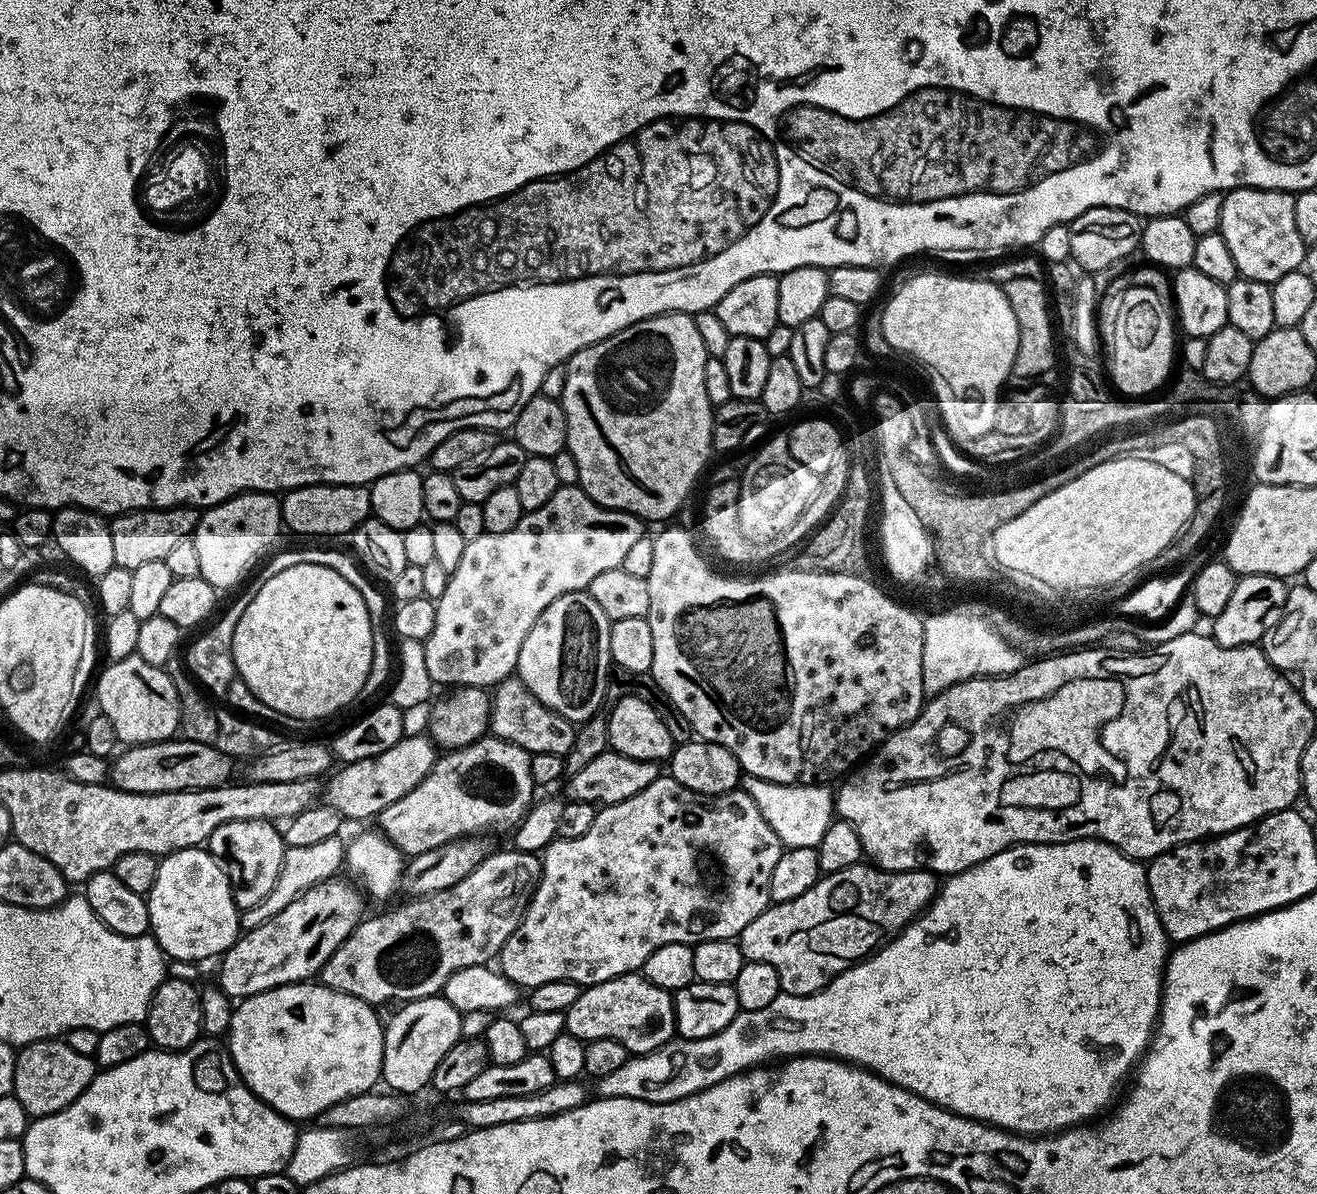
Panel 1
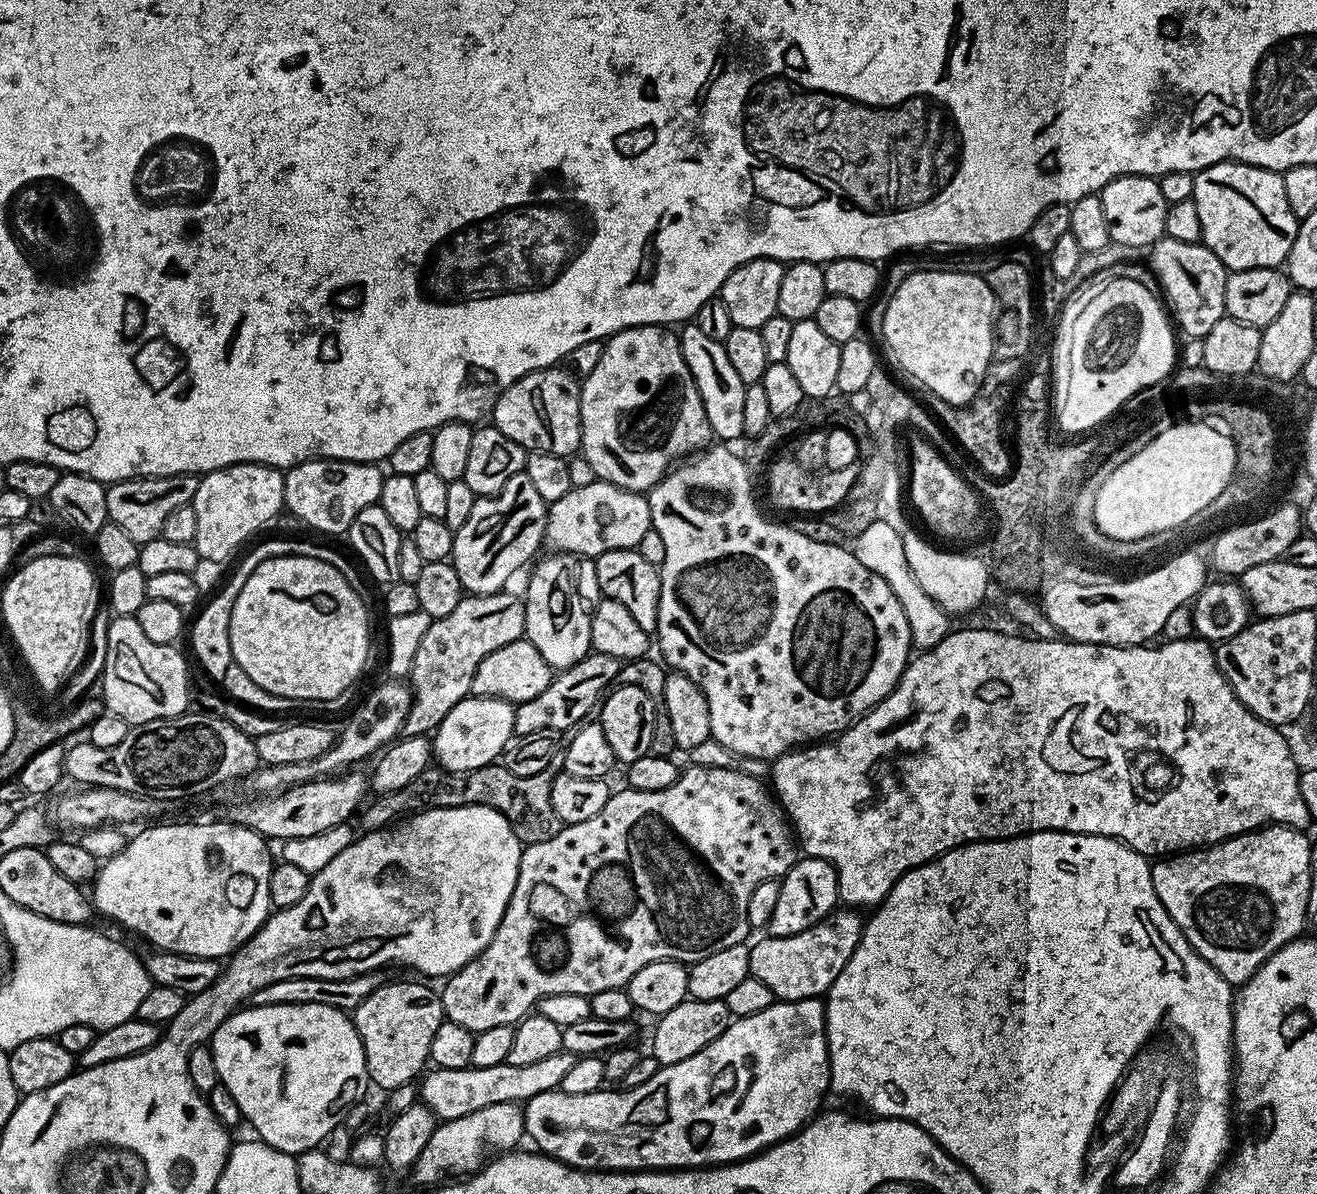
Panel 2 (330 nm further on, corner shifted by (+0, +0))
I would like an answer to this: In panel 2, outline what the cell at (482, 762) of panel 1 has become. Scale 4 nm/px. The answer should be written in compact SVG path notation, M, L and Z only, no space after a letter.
M589 651L578 663L569 668L557 671L550 686L525 704L515 705L514 733L517 737L534 734L538 730L573 726L585 719L590 706L599 701L609 691L610 685L620 672L621 661L610 658L601 652Z

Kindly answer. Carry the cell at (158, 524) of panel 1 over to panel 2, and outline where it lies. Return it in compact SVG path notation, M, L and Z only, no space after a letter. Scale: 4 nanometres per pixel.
M190 472L177 476L139 476L133 480L119 480L106 488L109 521L122 526L122 530L126 530L126 535L134 538L136 544L145 544L162 534L162 525L171 511L192 503L199 485L200 476Z

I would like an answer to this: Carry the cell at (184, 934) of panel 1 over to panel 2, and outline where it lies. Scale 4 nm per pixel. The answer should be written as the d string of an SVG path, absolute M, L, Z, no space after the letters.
M156 822L153 828L148 828L145 832L140 832L136 837L129 839L127 843L125 843L124 849L118 854L114 854L114 858L110 858L109 860L103 861L99 865L95 880L91 881L90 884L90 899L94 905L95 911L97 913L100 912L105 916L108 920L113 920L116 924L121 924L124 928L129 928L132 932L137 932L138 935L141 936L144 940L149 940L152 943L151 947L153 949L159 950L161 952L177 952L178 954L182 954L183 956L215 956L217 958L228 958L231 957L232 953L236 951L240 945L245 944L249 938L256 933L261 926L263 926L264 921L268 919L270 915L270 905L272 903L272 899L270 898L270 874L272 873L274 867L274 859L272 860L272 856L268 853L269 845L266 843L263 836L260 836L254 830L250 830L249 828L243 828L242 826L238 826L237 824L229 824L227 822L217 822L215 824L206 824L203 822L197 822L197 824L160 824L164 822Z

